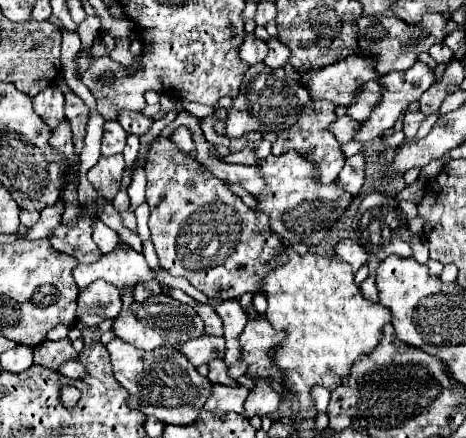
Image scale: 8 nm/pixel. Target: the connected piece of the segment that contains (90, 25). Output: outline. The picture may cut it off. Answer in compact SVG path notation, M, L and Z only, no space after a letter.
M86 16L86 20L80 24L80 30L78 32L80 32L82 46L90 48L90 44L94 44L92 40L100 32L100 20L98 20L98 16Z

